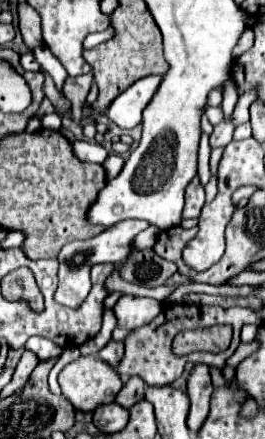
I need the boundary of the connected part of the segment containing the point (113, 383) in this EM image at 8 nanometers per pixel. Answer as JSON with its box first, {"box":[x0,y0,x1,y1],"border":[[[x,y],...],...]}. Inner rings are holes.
{"box":[59,355,123,411],"border":[[[97,355],[79,357],[59,373],[63,397],[77,411],[95,411],[99,405],[113,403],[123,383],[117,371]]]}

